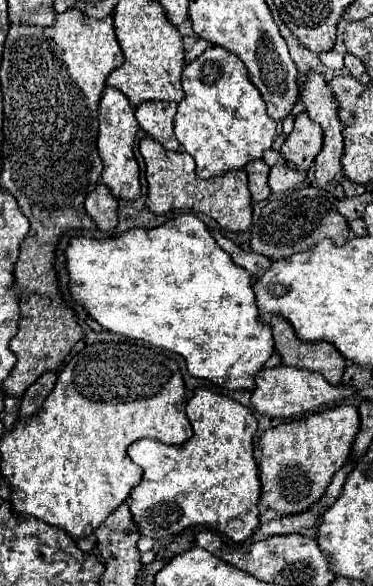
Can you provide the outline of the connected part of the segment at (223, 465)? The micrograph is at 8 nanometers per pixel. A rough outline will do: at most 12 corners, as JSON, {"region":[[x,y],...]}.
{"region":[[198,388],[194,434],[136,440],[130,494],[142,536],[206,524],[256,532],[258,422]]}

